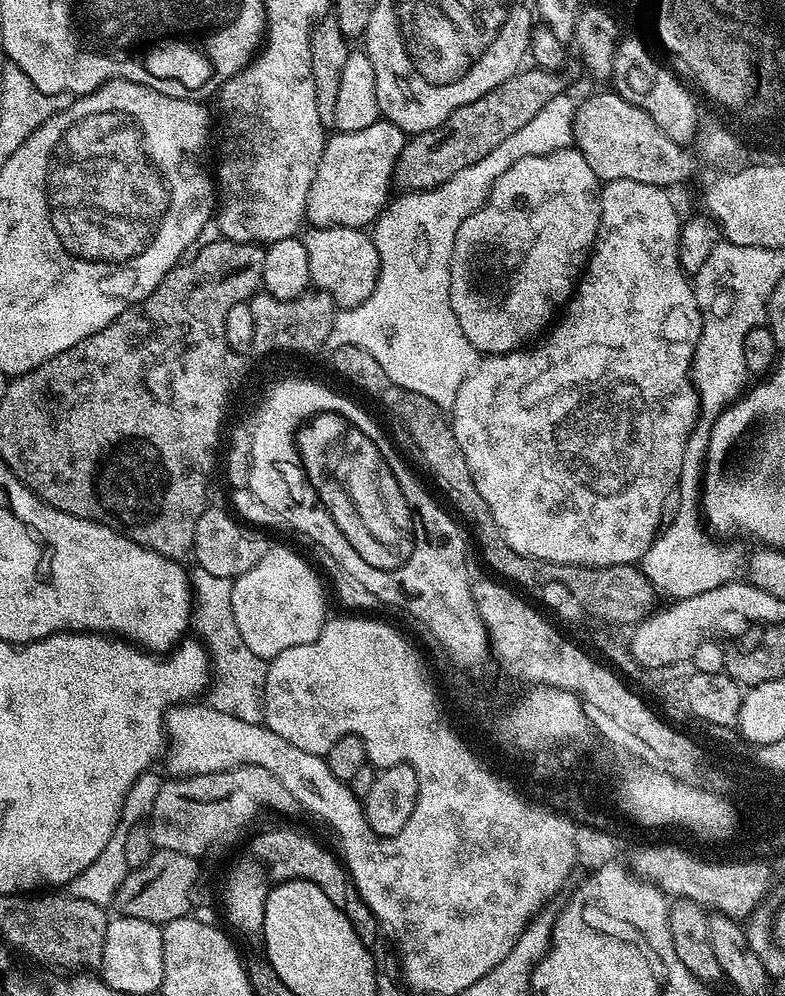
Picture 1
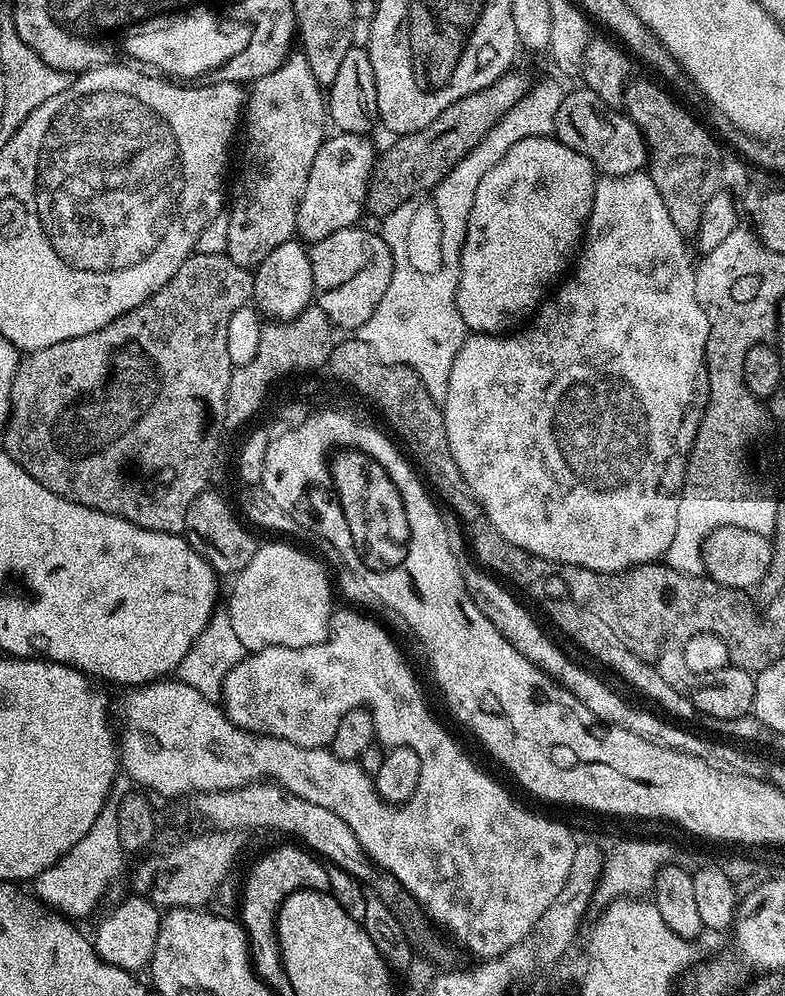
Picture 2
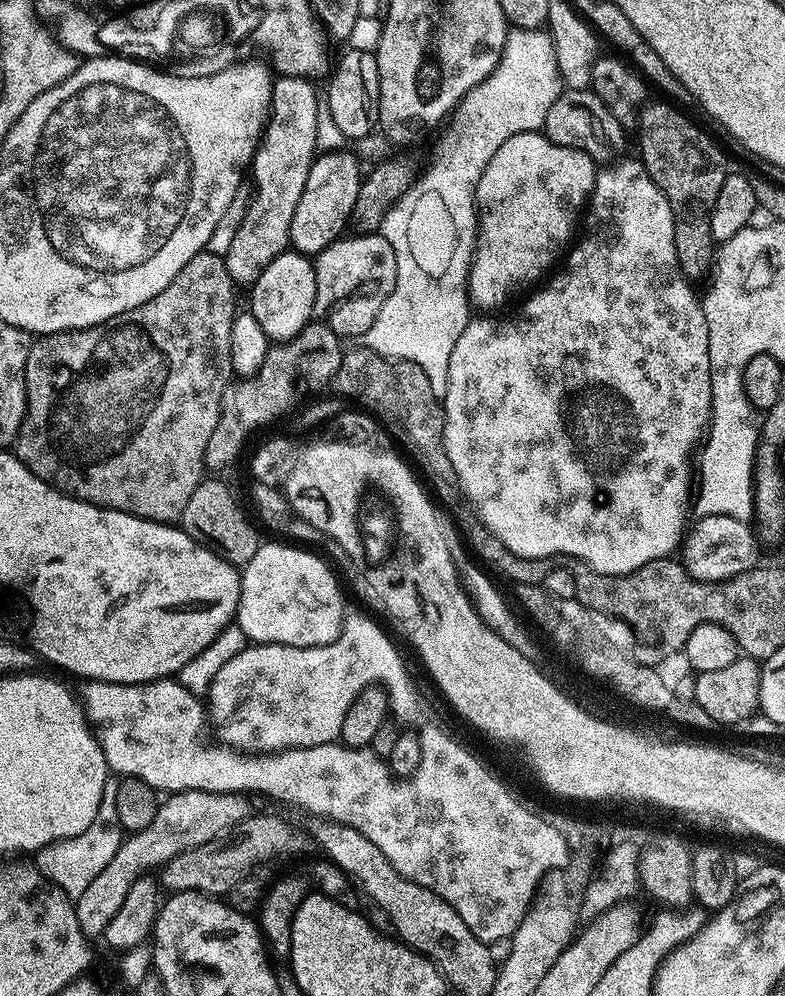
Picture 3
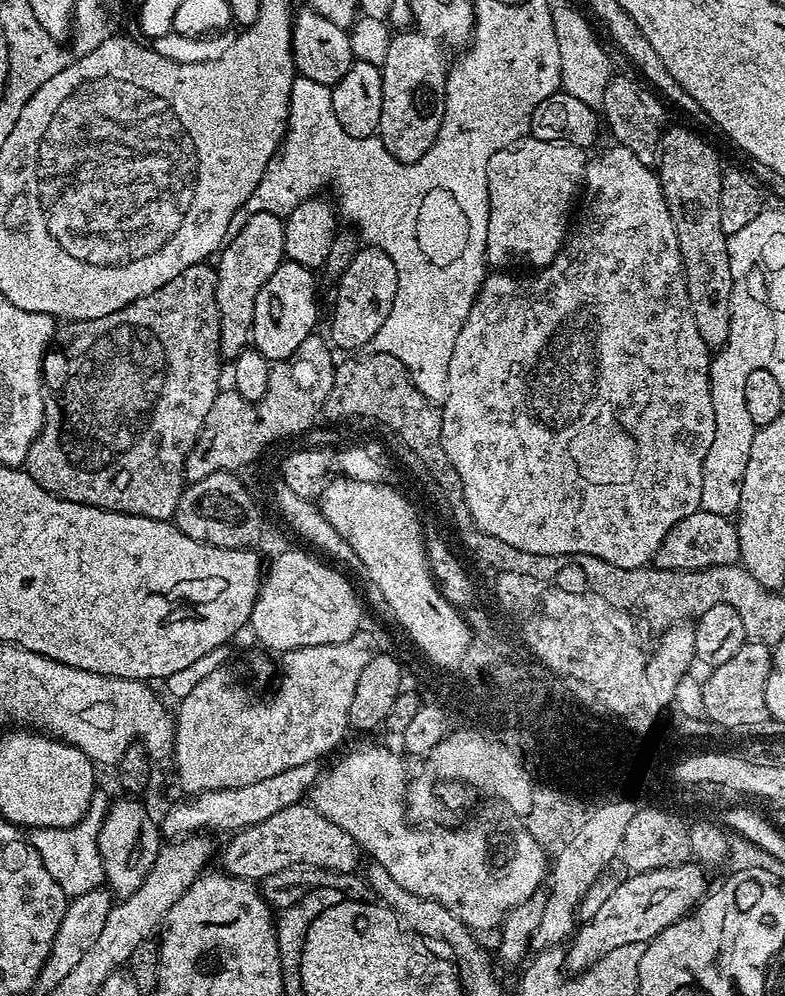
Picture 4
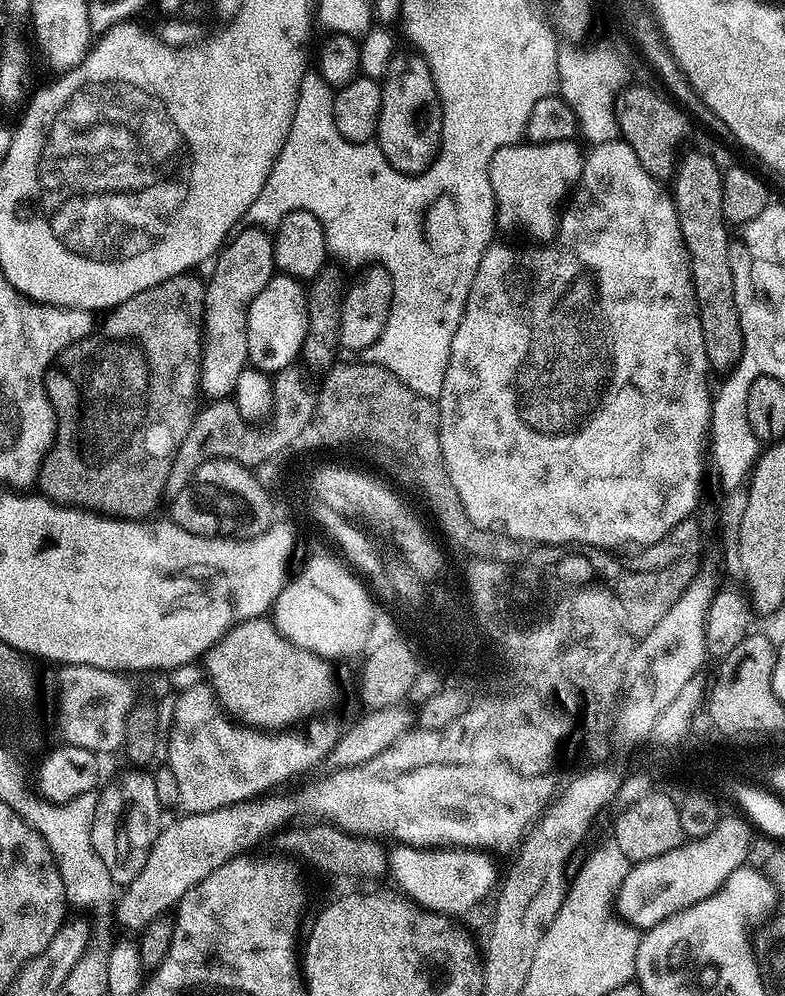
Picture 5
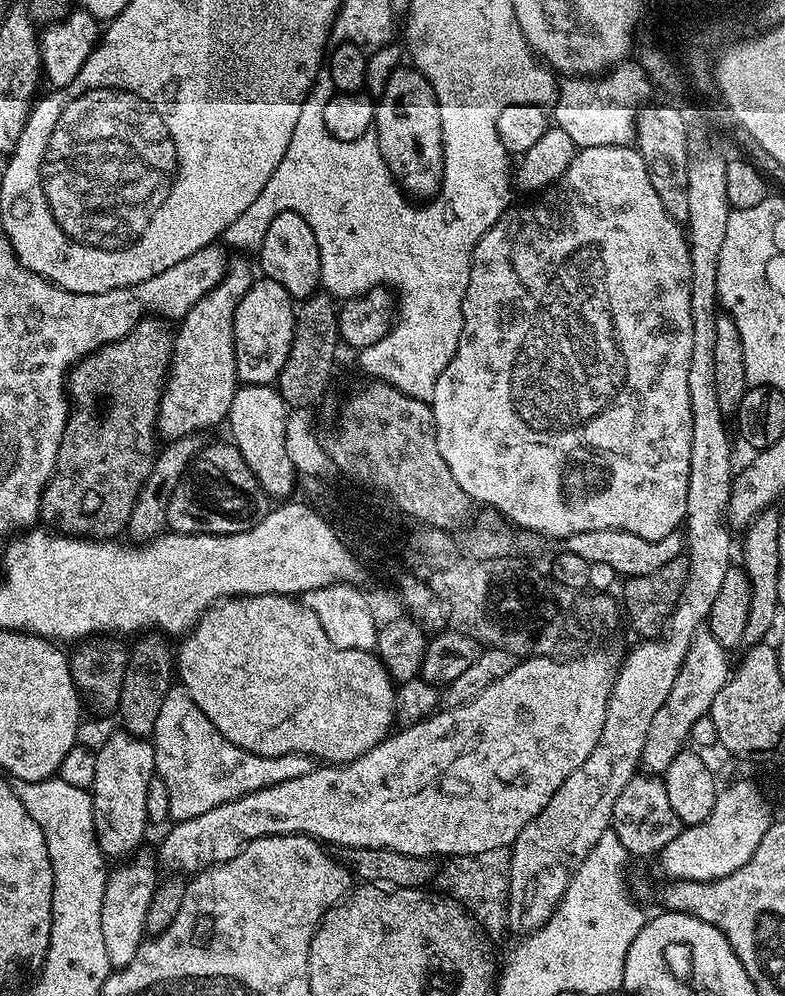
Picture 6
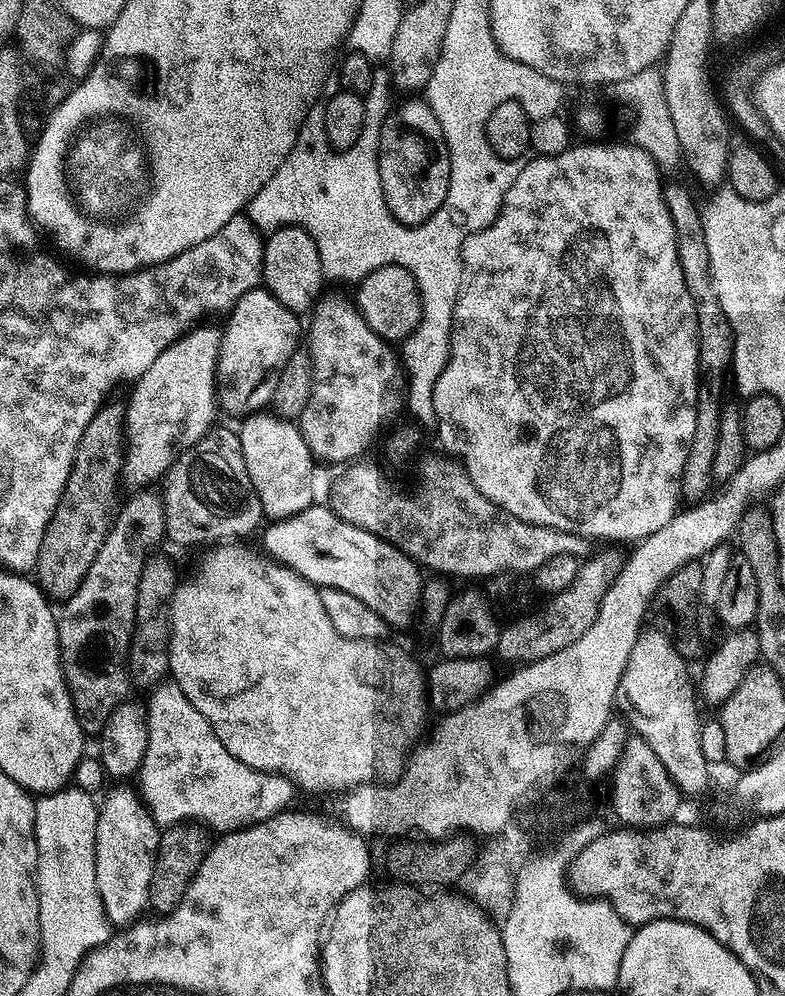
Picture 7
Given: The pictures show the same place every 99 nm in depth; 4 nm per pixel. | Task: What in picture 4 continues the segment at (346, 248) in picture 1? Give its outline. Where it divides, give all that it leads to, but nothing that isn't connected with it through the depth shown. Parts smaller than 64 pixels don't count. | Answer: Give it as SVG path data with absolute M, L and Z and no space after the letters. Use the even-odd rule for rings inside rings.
M364 246L357 250L350 266L346 266L336 281L334 291L336 301L332 304L330 340L337 349L345 348L348 351L345 353L352 354L367 349L374 334L382 330L382 322L386 322L386 314L390 314L390 306L394 306L394 294L398 294L398 270L394 270L394 262L390 262L381 248Z

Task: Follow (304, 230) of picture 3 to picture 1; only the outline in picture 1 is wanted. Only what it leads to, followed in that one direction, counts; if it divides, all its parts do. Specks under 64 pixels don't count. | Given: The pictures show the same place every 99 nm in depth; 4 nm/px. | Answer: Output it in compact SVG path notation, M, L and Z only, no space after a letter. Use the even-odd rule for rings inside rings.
M383 118L375 120L370 126L366 126L366 130L354 130L353 132L336 132L327 137L324 149L322 150L322 158L318 162L318 170L314 174L314 182L310 186L310 194L306 202L306 210L304 215L307 223L313 228L363 228L367 229L369 226L375 225L376 219L381 212L388 207L390 203L390 195L388 191L393 191L394 188L394 173L396 171L396 163L402 154L404 145L406 143L406 134L401 128L396 128L390 121Z

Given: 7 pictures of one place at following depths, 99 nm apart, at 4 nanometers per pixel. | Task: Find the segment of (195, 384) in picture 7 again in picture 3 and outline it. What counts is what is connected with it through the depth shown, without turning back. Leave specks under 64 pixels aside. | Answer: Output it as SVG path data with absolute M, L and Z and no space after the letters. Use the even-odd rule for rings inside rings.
M280 76L272 85L272 107L268 114L268 123L264 126L264 135L260 137L260 145L252 156L250 176L256 179L256 188L246 214L230 242L230 250L224 253L226 270L233 284L251 286L283 252L289 251L290 222L294 219L294 209L298 207L298 198L302 198L302 189L306 187L306 178L310 174L310 166L318 155L316 146L316 126L318 110L321 105L316 101L317 85L310 80L300 80L297 76Z

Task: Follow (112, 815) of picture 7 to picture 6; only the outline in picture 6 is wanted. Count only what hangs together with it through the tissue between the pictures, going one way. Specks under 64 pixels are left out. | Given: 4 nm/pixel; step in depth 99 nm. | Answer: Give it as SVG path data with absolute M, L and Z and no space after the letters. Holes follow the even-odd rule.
M137 851L131 859L108 873L106 894L102 896L102 942L106 945L106 958L110 958L113 969L125 968L146 939L146 909L150 907L150 898L158 883L158 860L153 853L151 856L144 851Z

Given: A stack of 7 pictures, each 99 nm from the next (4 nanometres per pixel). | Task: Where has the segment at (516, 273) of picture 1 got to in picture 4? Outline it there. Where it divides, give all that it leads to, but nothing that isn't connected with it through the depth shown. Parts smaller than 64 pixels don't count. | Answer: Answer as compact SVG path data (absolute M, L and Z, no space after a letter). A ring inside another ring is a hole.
M525 138L498 150L494 158L488 160L488 225L484 258L489 265L512 266L508 264L517 260L520 264L533 264L531 267L539 270L560 253L560 247L570 231L570 213L584 183L584 171L589 159L589 153L577 144Z

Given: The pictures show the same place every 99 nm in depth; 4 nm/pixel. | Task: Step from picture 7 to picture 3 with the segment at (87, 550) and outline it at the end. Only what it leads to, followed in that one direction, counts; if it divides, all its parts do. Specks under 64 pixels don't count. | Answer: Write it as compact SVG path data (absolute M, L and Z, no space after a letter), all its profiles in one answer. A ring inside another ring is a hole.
M203 251L194 254L194 258L190 258L190 262L186 262L186 266L182 266L182 270L178 270L178 278L174 278L174 282L170 282L170 286L166 286L166 290L162 290L162 294L154 294L154 298L150 298L150 302L142 302L142 306L134 306L134 310L126 310L122 314L118 314L114 318L110 318L101 324L95 324L89 328L75 328L69 332L49 332L43 338L31 345L28 349L28 358L26 362L26 370L24 377L26 378L26 392L28 394L28 410L24 415L24 422L20 427L20 432L16 436L14 445L14 454L27 466L34 475L42 478L42 482L46 482L54 490L58 490L67 496L73 496L75 500L81 500L87 504L93 504L99 508L109 508L110 510L118 510L125 512L131 516L137 516L143 520L153 520L159 524L172 524L179 521L180 515L186 510L186 502L190 502L190 494L194 494L194 490L199 486L200 481L205 479L206 469L204 467L204 455L206 454L206 442L210 442L210 434L214 434L214 426L218 426L218 414L220 413L220 403L222 402L222 394L228 389L230 381L233 379L234 373L232 363L230 362L230 326L232 319L236 317L238 305L236 305L237 285L233 284L230 274L226 270L226 262L223 256L215 256L213 252Z

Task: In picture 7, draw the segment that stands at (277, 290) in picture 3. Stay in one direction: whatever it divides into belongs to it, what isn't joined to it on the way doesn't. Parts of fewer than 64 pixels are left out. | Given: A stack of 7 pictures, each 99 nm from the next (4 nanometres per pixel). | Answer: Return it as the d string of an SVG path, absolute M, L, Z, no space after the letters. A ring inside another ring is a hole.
M261 286L242 294L238 302L227 313L228 321L222 324L222 335L220 338L220 354L216 363L218 404L235 418L251 416L253 412L263 409L271 401L274 394L274 386L278 386L280 371L290 362L290 354L298 350L299 342L302 340L302 328L300 332L301 317L297 313L286 310L274 294Z

